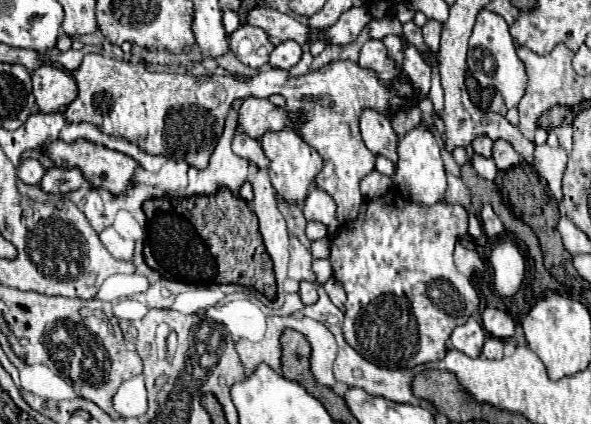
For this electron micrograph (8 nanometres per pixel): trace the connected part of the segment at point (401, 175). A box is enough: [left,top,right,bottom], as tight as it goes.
[394,127,446,205]

